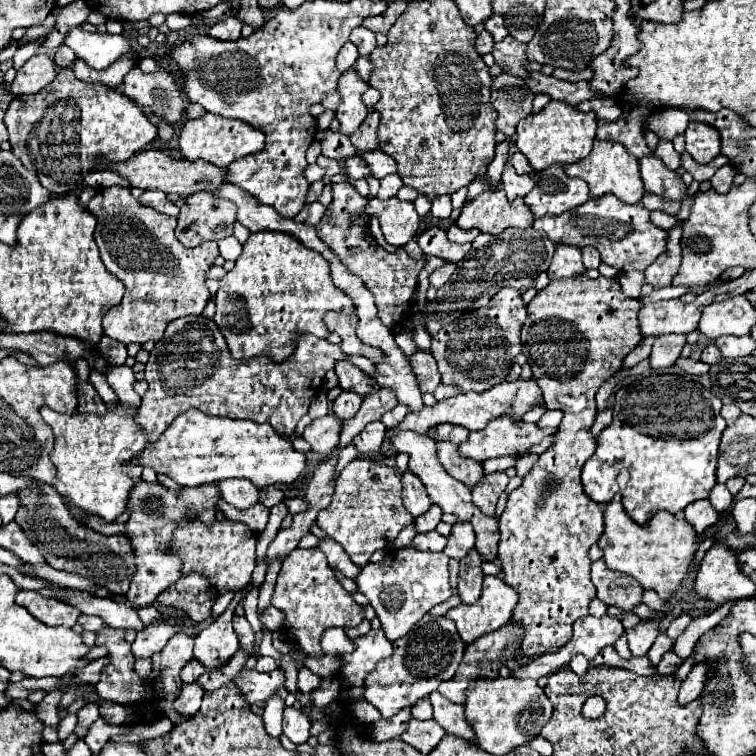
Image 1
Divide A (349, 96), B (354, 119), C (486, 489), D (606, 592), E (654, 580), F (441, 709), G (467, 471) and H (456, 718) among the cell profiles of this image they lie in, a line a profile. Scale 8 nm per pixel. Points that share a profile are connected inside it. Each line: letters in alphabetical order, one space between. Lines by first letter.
A B
C
D
E
F H
G

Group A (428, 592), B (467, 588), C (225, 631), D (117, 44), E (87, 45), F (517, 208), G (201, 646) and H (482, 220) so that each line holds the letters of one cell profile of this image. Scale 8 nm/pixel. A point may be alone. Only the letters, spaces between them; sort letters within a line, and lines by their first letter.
A
B
C G
D E
F H

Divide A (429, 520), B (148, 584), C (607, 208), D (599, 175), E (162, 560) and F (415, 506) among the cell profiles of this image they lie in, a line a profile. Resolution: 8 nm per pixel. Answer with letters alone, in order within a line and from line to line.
A
B E
C
D
F

